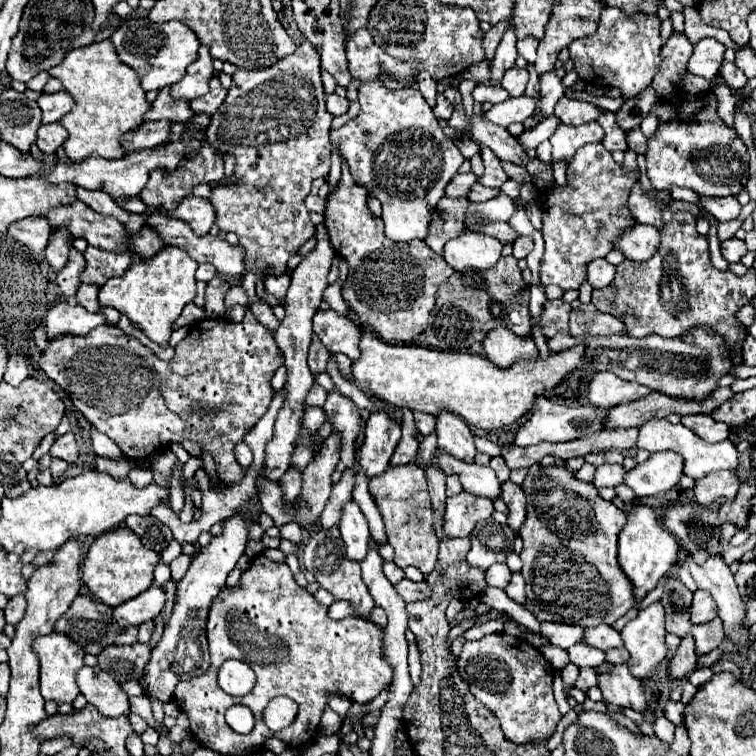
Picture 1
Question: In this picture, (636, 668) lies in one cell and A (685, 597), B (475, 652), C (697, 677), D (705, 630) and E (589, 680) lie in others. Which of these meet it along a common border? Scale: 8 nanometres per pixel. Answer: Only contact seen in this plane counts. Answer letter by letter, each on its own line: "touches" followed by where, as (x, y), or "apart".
A: touches (664, 616)
B: apart
C: apart
D: apart
E: apart

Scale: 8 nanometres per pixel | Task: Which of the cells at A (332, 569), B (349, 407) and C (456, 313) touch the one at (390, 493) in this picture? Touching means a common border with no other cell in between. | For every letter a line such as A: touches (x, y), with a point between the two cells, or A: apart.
A: apart
B: apart
C: apart

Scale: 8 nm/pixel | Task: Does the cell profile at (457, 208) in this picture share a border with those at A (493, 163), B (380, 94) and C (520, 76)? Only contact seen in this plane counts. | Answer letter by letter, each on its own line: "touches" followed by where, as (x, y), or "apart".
A: apart
B: touches (432, 216)
C: apart

